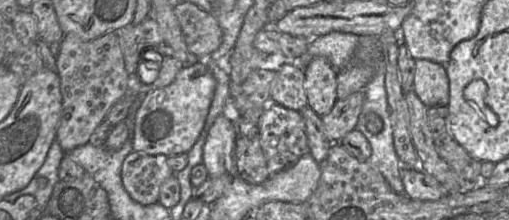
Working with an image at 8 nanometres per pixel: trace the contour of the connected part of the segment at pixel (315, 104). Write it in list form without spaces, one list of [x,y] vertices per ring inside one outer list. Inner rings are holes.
[[[324,57],[311,59],[304,67],[308,106],[320,117],[330,113],[338,100],[337,72]]]

